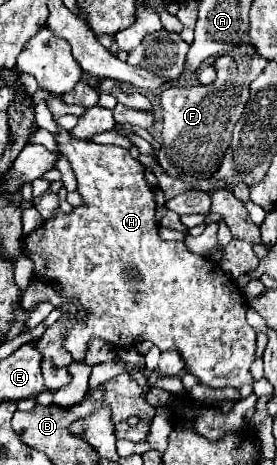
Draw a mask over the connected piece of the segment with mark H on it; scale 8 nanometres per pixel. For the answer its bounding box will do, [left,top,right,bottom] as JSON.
[23,126,257,388]

